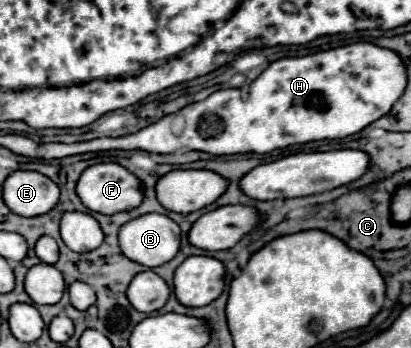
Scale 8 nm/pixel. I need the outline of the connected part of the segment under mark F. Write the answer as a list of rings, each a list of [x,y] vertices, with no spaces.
[[[98,163],[98,165],[84,169],[84,173],[80,175],[80,179],[76,183],[76,193],[90,211],[104,213],[104,215],[128,211],[142,203],[142,183],[128,169],[124,169],[118,163]]]

